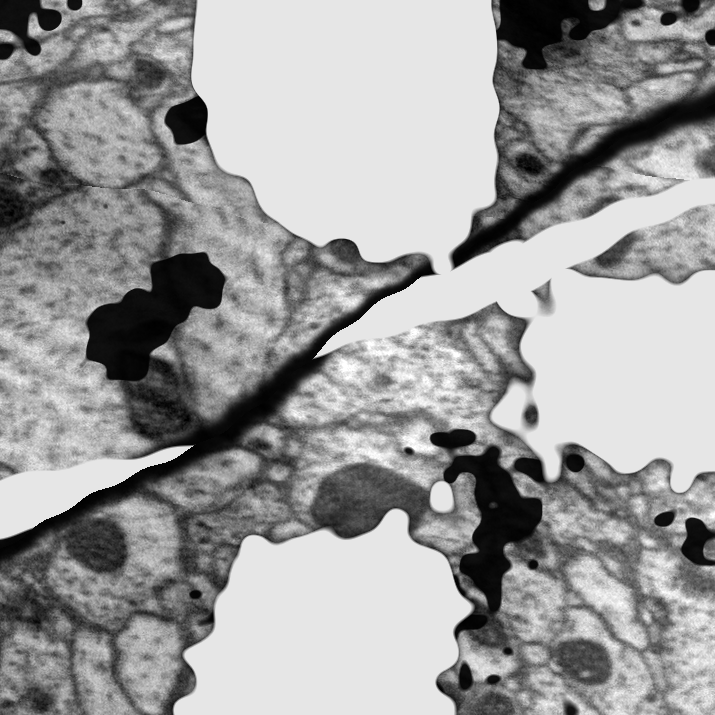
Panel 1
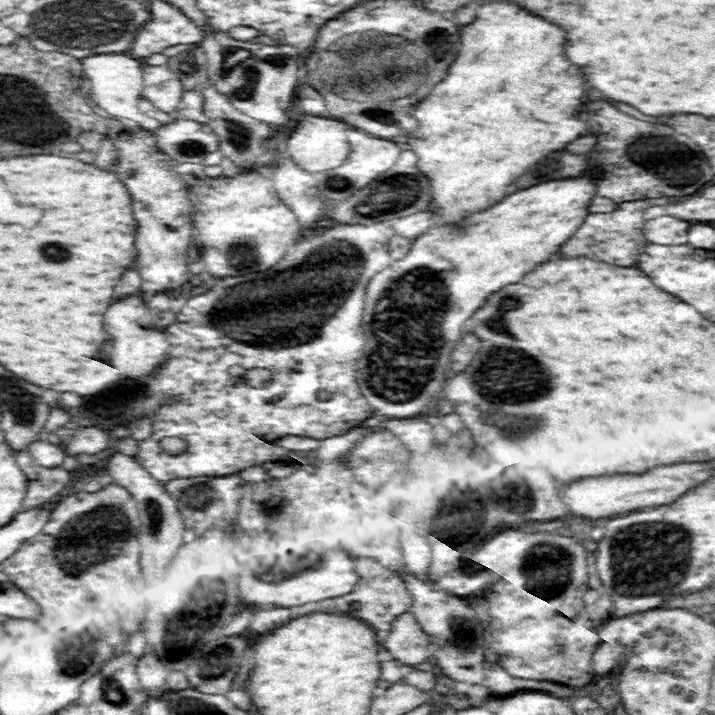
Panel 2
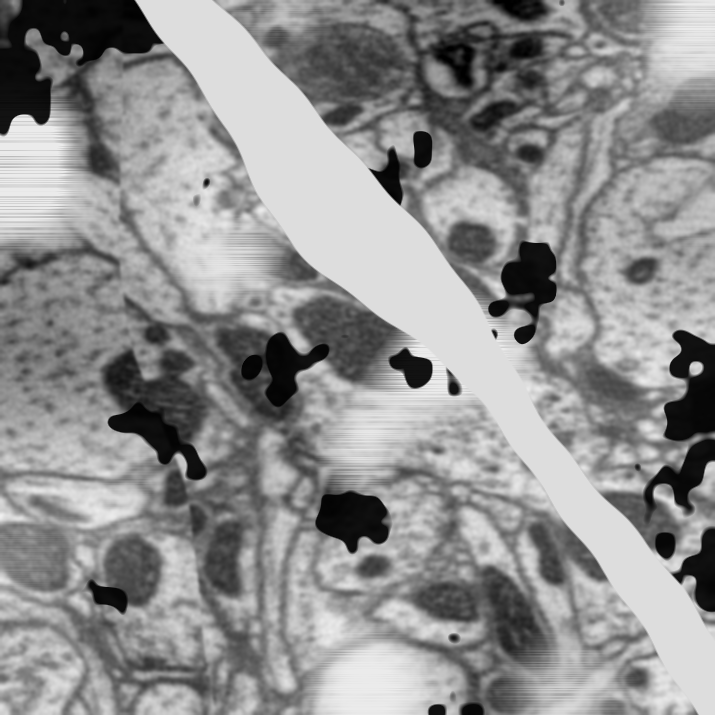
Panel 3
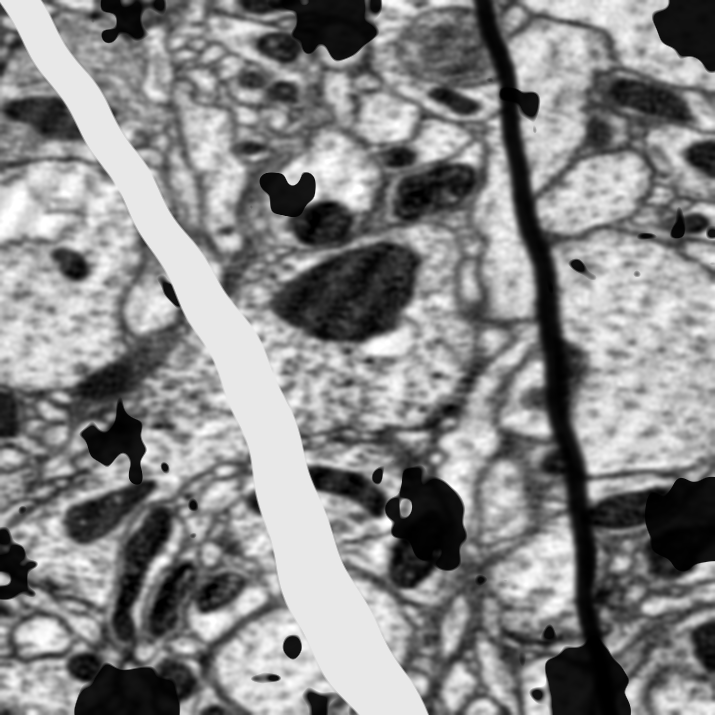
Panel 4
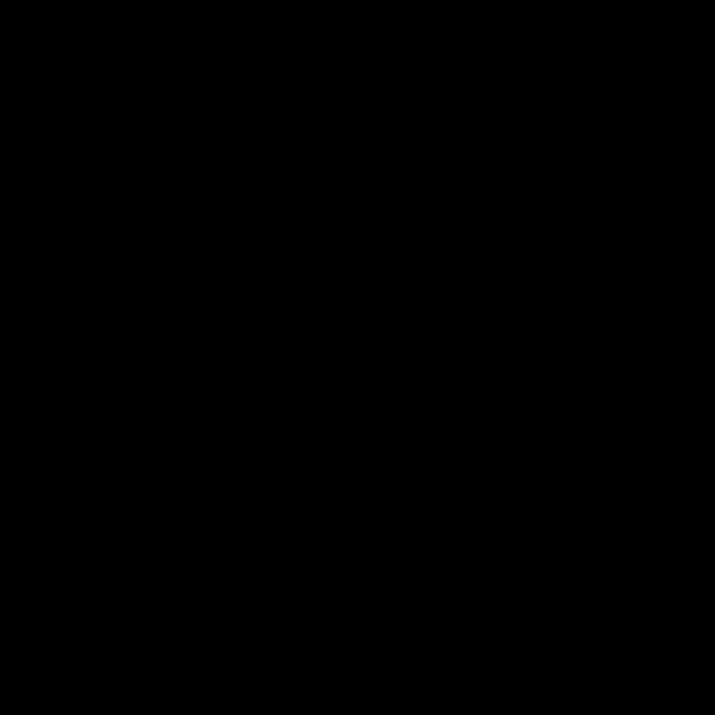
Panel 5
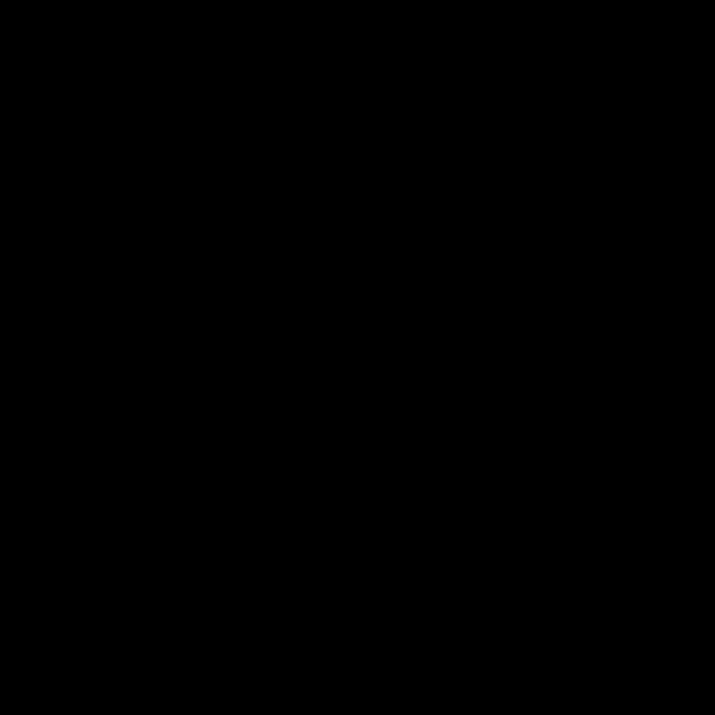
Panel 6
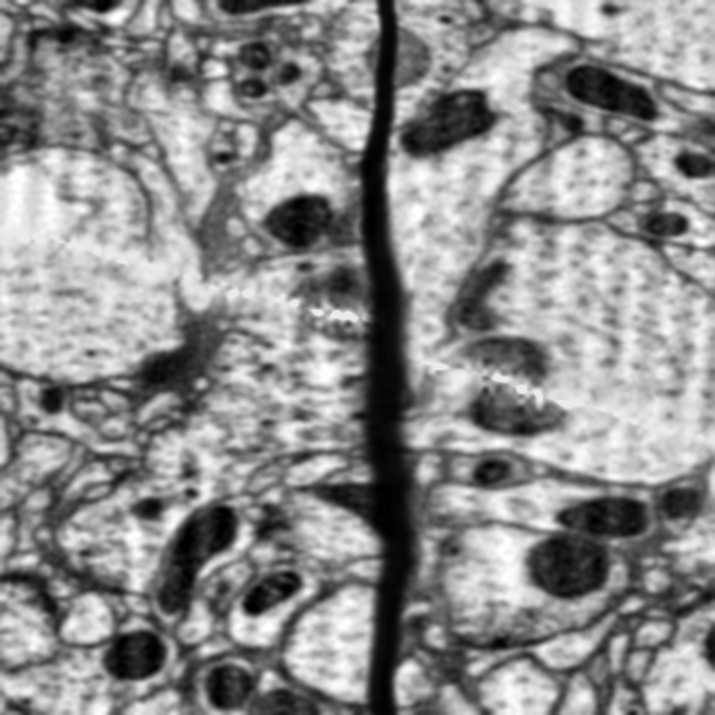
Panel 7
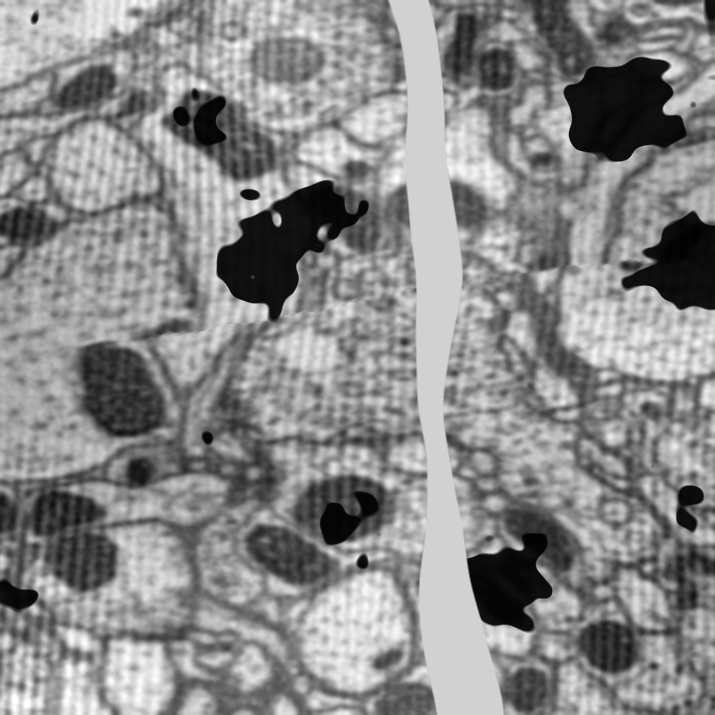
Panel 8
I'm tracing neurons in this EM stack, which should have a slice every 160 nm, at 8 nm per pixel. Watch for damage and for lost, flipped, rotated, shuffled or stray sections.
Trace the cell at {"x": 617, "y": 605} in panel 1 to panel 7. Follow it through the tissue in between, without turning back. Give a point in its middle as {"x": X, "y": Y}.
{"x": 89, "y": 622}

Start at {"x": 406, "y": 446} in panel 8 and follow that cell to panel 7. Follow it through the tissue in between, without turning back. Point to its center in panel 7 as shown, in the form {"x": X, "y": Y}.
{"x": 307, "y": 473}

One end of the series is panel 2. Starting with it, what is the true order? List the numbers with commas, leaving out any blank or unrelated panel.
2, 3, 4, 7, 8, 1

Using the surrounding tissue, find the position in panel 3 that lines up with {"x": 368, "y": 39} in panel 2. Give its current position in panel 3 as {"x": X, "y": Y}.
{"x": 350, "y": 40}

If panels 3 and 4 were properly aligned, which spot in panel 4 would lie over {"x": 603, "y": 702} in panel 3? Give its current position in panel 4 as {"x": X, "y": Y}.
{"x": 90, "y": 671}

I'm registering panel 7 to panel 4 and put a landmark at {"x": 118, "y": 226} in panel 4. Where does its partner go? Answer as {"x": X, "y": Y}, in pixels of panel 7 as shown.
{"x": 131, "y": 217}

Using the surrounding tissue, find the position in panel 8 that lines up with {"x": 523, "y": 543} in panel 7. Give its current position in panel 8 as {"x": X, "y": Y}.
{"x": 128, "y": 543}

